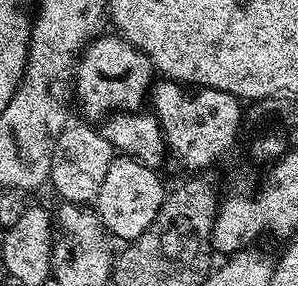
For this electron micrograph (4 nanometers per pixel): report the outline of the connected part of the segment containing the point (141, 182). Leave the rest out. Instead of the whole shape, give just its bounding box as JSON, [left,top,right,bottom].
[96,157,168,241]

